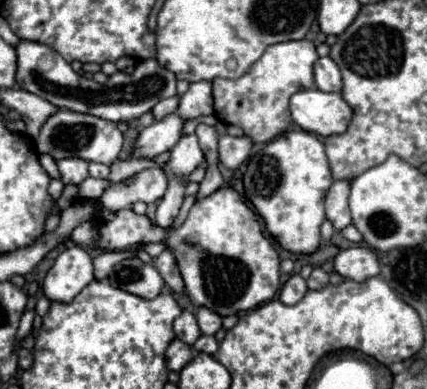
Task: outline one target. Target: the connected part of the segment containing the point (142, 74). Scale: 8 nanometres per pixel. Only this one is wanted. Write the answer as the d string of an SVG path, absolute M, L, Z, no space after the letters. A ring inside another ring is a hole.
M20 40L16 46L16 54L18 54L16 82L20 84L20 88L48 102L54 102L54 106L58 108L92 114L110 122L126 122L126 124L136 122L142 114L150 112L160 100L178 96L176 76L164 66L160 66L156 60L142 60L136 64L132 74L116 72L108 78L106 84L98 84L94 80L80 78L80 74L76 74L72 66L46 44Z

